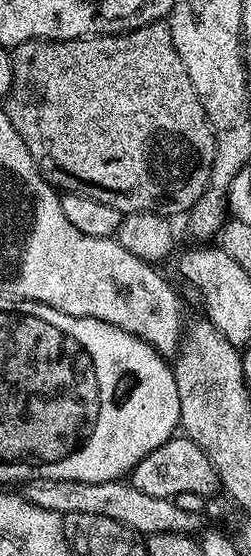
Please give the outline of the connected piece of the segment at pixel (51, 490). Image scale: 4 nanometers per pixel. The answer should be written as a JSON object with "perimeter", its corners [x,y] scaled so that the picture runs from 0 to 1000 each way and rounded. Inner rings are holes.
{"perimeter":[[[143,860],[100,865],[96,890],[112,903],[127,903],[175,917],[227,921],[243,930],[271,924],[414,924],[414,932],[446,932],[462,939],[510,946],[530,957],[582,964],[625,957],[773,960],[793,955],[793,923],[717,917],[693,908],[689,897],[606,896],[606,888],[574,888],[558,881],[542,881],[530,871],[486,863],[287,867],[223,860]]]}

